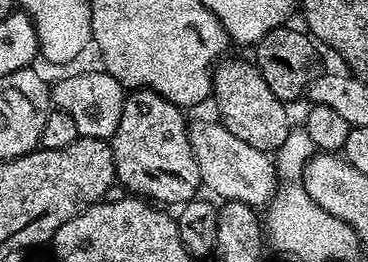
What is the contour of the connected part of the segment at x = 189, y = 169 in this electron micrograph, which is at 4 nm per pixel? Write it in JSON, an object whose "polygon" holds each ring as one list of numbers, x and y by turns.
{"polygon":[[143,88,127,93,124,112,120,116,120,124,112,139,114,177,117,185,119,187,122,185,126,189,123,191,154,204,166,204,162,202,181,204,199,197,203,189,202,177,200,168,196,164,196,156,190,147,188,118,182,114,185,113,179,107,173,106,168,99,160,96,155,90]]}

